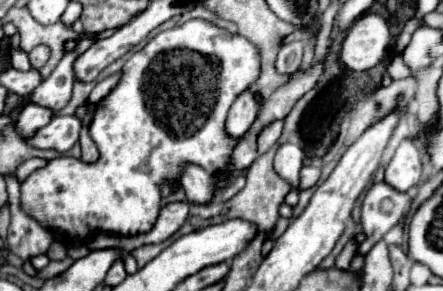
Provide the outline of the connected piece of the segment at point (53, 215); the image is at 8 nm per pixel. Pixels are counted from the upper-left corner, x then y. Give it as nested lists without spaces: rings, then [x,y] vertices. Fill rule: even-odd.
[[[192,18],[182,26],[156,34],[142,50],[134,52],[124,62],[120,84],[96,106],[90,136],[100,150],[100,160],[96,164],[84,164],[82,160],[66,156],[50,160],[44,168],[32,172],[22,184],[22,210],[34,216],[44,228],[54,228],[66,234],[70,244],[88,242],[96,230],[116,236],[136,236],[152,230],[160,212],[162,182],[180,176],[180,168],[188,162],[202,166],[208,174],[230,164],[238,140],[226,136],[224,120],[234,98],[248,90],[258,76],[258,46],[244,36],[214,26],[212,22]]]

